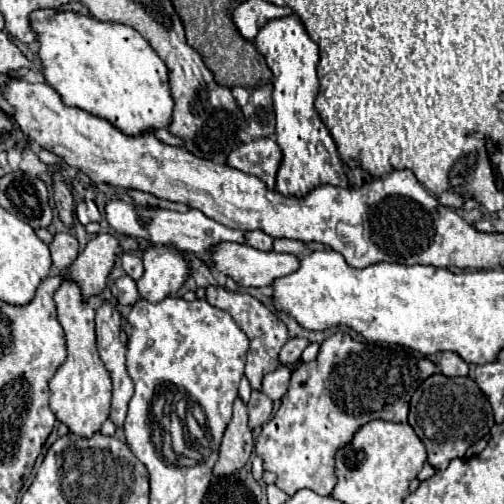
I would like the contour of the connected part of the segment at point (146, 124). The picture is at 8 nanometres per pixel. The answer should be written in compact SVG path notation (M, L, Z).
M62 9L32 11L30 29L36 33L42 75L66 105L102 117L126 135L138 135L158 127L168 127L174 107L168 87L168 69L164 61L156 55L156 51L150 47L150 43L136 29L120 23L100 21L96 17L74 11L62 11Z

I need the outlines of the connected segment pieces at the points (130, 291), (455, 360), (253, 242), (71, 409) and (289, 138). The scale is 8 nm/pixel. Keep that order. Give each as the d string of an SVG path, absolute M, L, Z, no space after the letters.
M128 275L120 277L120 279L114 283L112 295L118 299L120 305L134 305L134 303L140 299L138 289L136 289L136 281L134 281L132 277L128 277Z
M444 351L442 357L440 357L440 363L438 363L440 371L444 375L450 375L450 377L456 377L456 375L468 375L470 371L470 365L456 353L452 351Z
M256 229L256 231L246 231L244 233L244 243L254 247L254 249L260 249L260 251L272 251L272 237L266 235L264 231Z
M64 281L54 295L58 307L58 321L66 333L68 359L50 379L50 409L60 423L68 427L72 435L92 437L100 431L102 423L110 415L110 397L112 397L112 381L106 371L102 359L96 349L96 333L94 333L94 309L82 299L78 287L70 281Z
M296 13L268 21L256 35L254 45L264 57L266 65L274 73L274 113L276 113L276 141L282 149L282 163L276 175L276 191L284 197L304 197L314 187L336 185L350 187L344 173L340 155L328 133L326 125L320 121L314 99L318 95L316 67L320 61L318 45L306 33L300 17Z

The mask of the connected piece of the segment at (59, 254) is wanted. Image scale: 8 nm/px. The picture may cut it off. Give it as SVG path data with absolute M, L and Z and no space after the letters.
M56 233L50 243L50 251L54 267L60 271L68 269L70 263L78 257L78 241L70 233Z

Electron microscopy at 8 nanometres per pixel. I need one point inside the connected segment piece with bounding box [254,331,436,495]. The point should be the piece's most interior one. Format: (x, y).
(349, 384)

